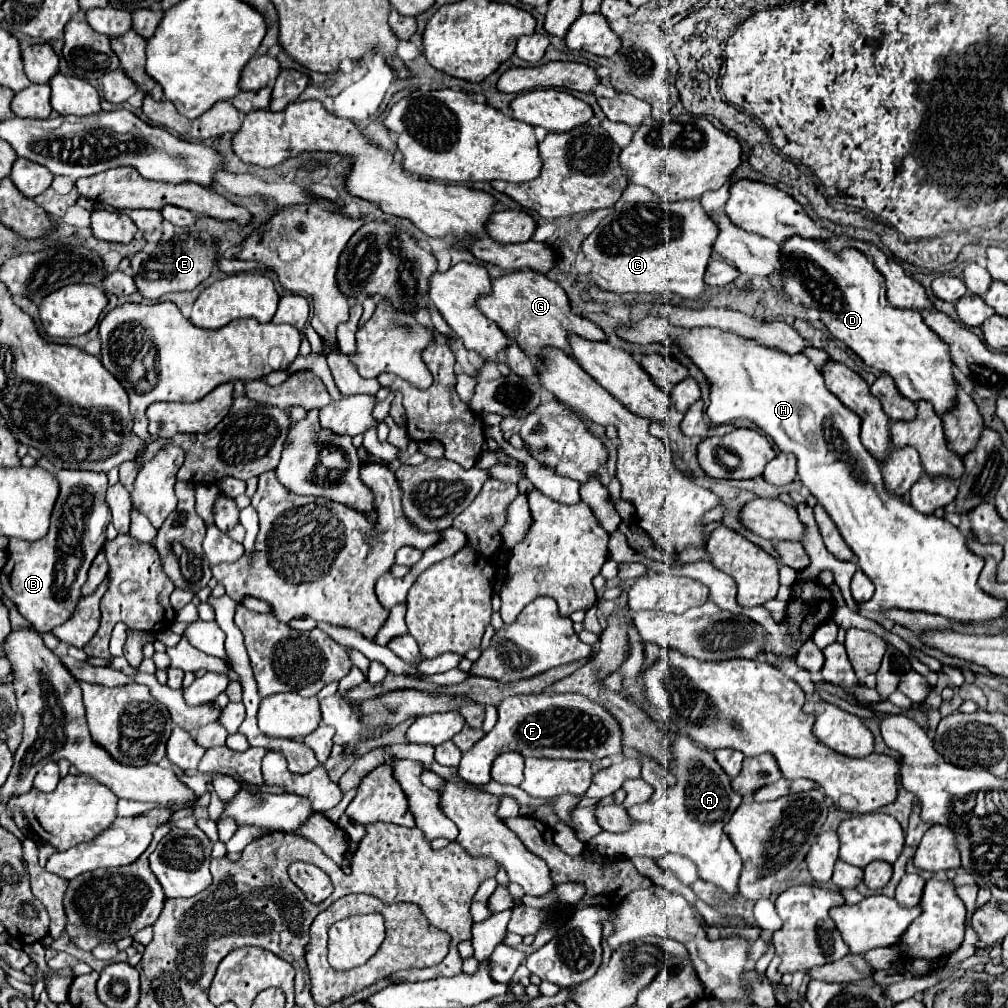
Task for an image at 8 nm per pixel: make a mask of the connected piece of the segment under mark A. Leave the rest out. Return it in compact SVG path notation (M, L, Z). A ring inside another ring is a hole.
M674 735L672 749L676 755L676 767L672 775L678 779L678 783L674 787L668 787L662 794L653 792L650 800L655 812L651 814L651 819L643 821L648 823L636 823L624 833L602 831L594 839L590 839L582 855L586 861L600 861L602 857L632 859L636 855L662 857L666 853L678 853L696 865L698 877L702 881L710 881L730 897L736 897L742 859L724 833L724 825L738 809L742 797L732 791L730 777L716 763L714 755L698 749L690 737Z

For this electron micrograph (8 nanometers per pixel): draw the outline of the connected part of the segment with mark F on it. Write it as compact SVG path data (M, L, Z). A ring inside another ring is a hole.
M538 693L508 697L498 705L496 727L462 755L458 775L472 785L486 785L492 781L492 761L500 753L514 749L524 753L524 757L600 761L604 757L622 755L622 731L606 707L602 707L600 703L592 703L580 693Z

